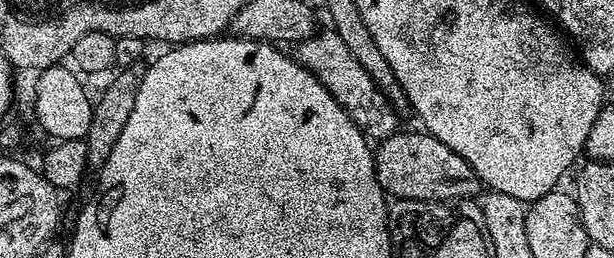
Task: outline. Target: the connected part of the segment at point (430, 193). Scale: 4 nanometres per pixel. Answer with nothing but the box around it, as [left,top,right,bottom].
[375,132,479,202]

